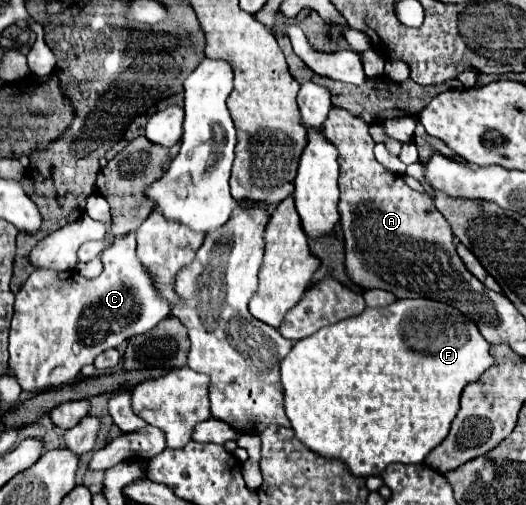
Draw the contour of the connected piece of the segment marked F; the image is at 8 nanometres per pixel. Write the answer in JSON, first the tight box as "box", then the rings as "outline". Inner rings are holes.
{"box":[281,298,495,476],"outline":[[[403,298],[391,306],[365,308],[359,316],[295,342],[281,362],[281,382],[291,426],[307,448],[325,458],[343,460],[355,476],[377,476],[393,462],[421,464],[447,436],[463,388],[495,364],[476,324],[455,306],[429,298]]]}

